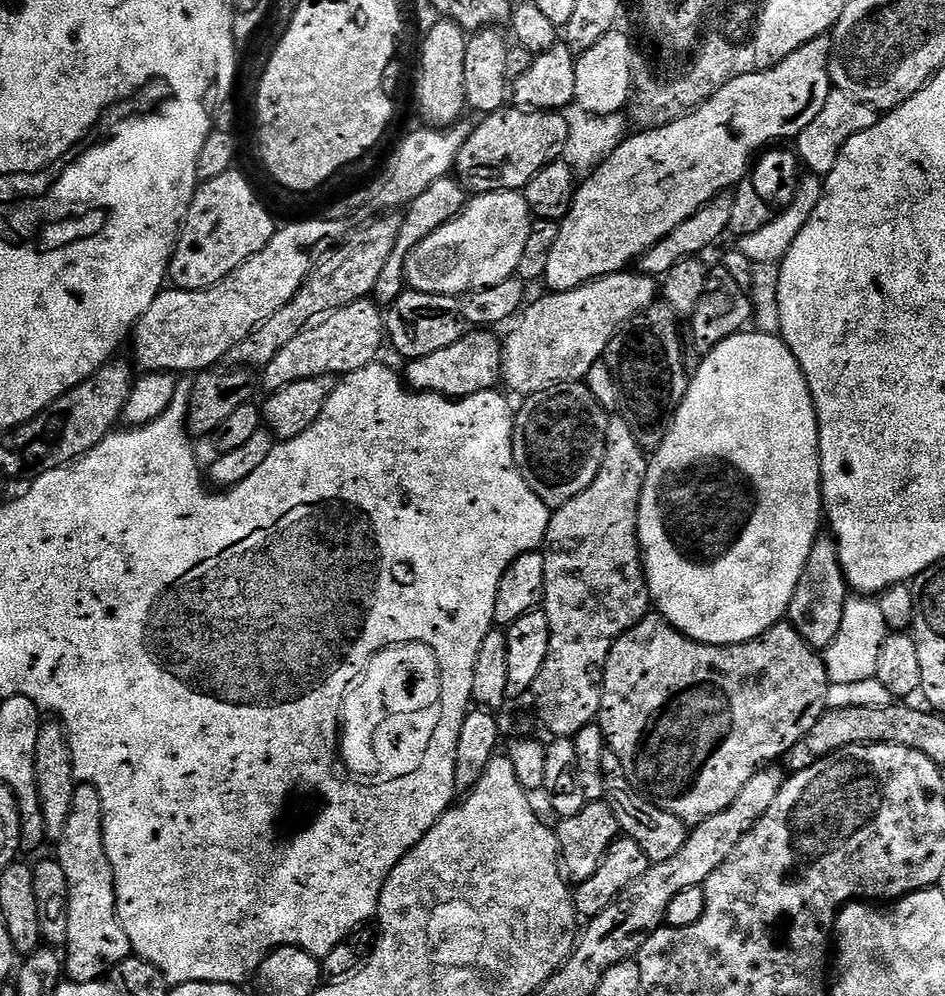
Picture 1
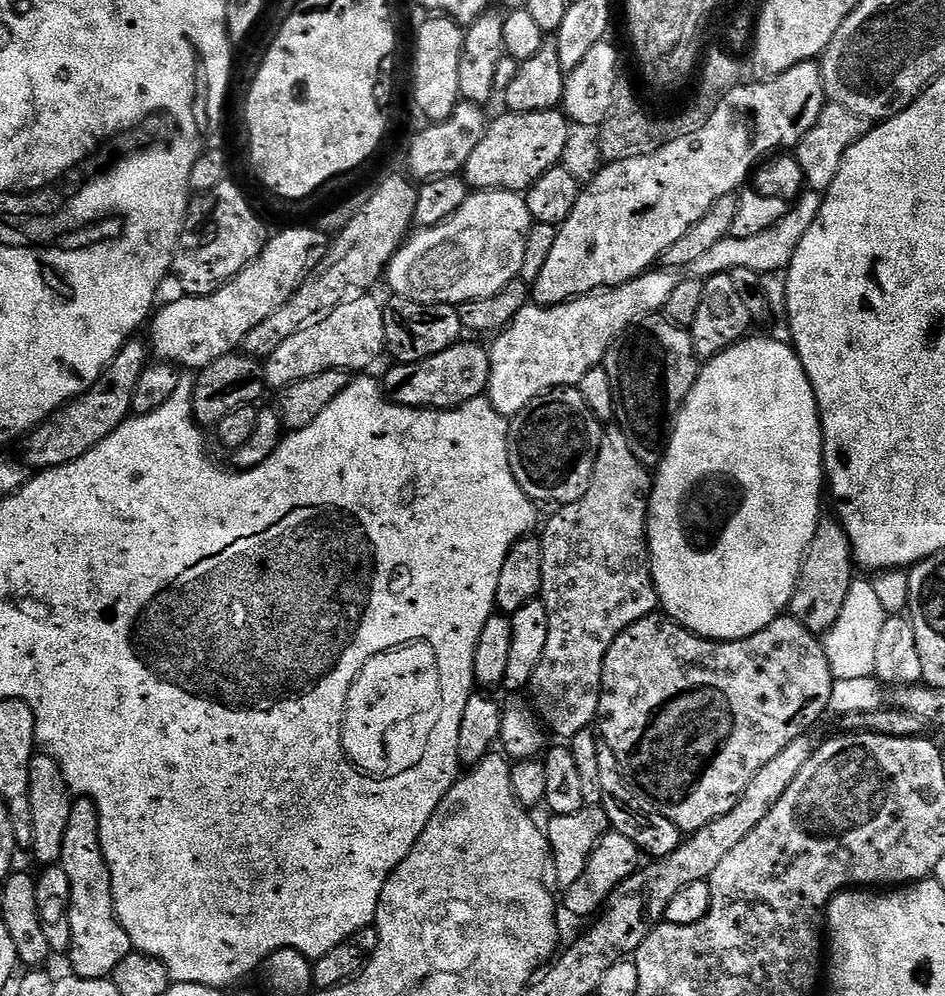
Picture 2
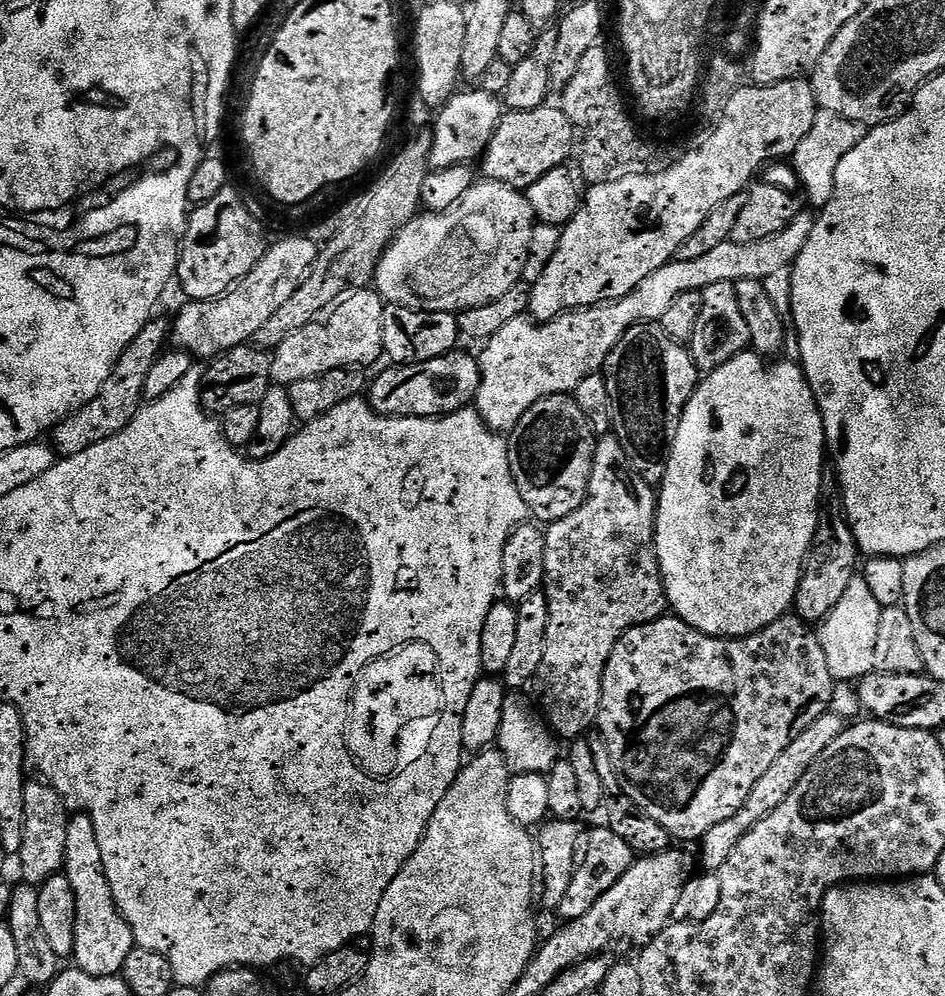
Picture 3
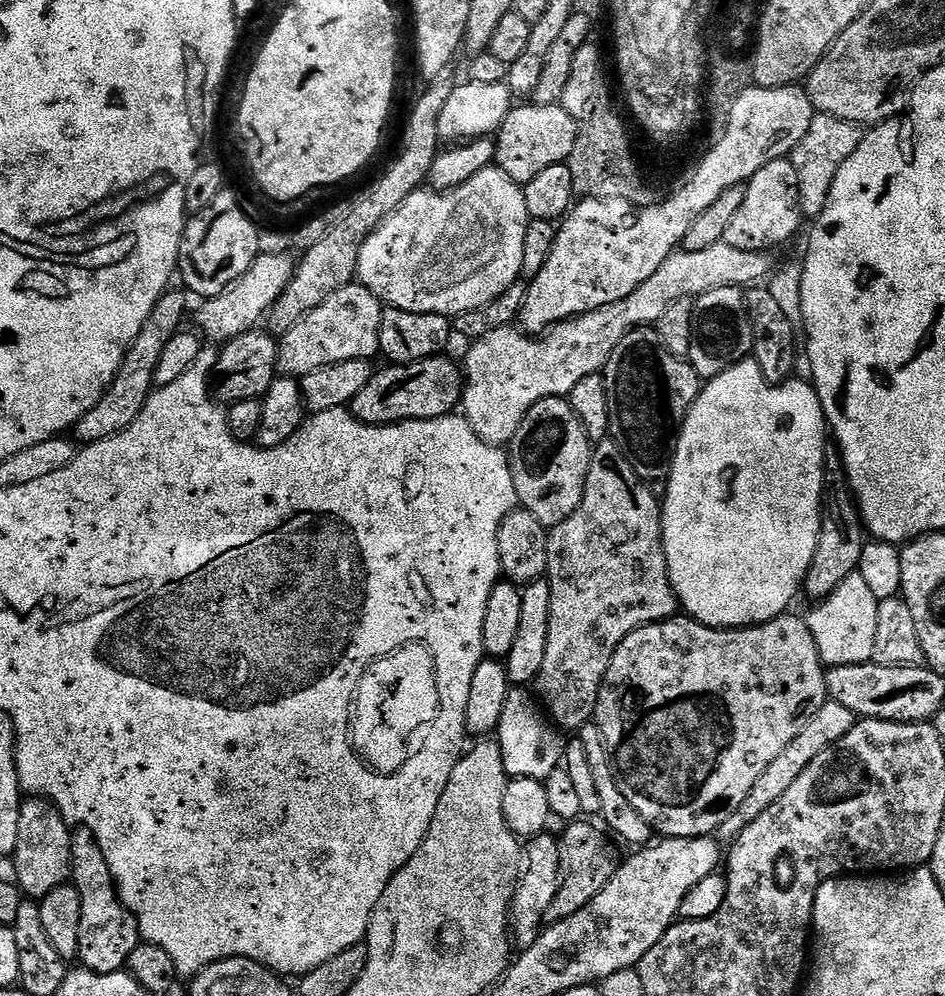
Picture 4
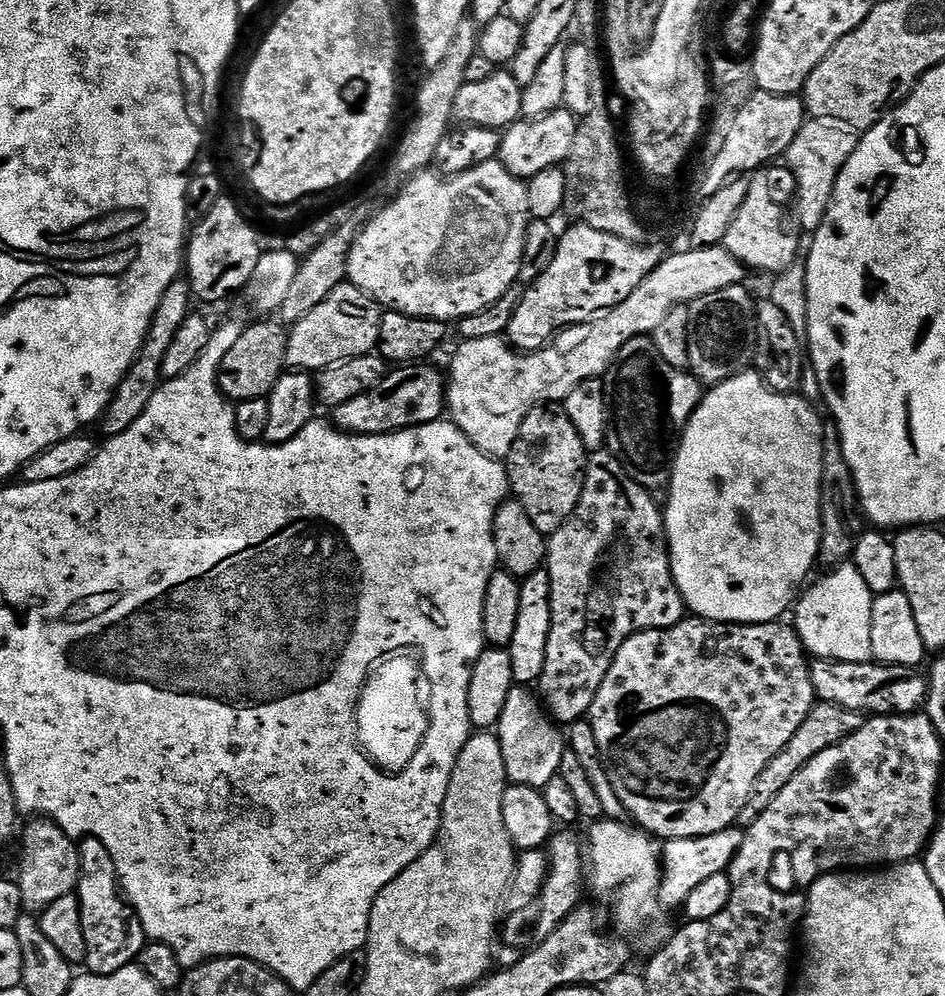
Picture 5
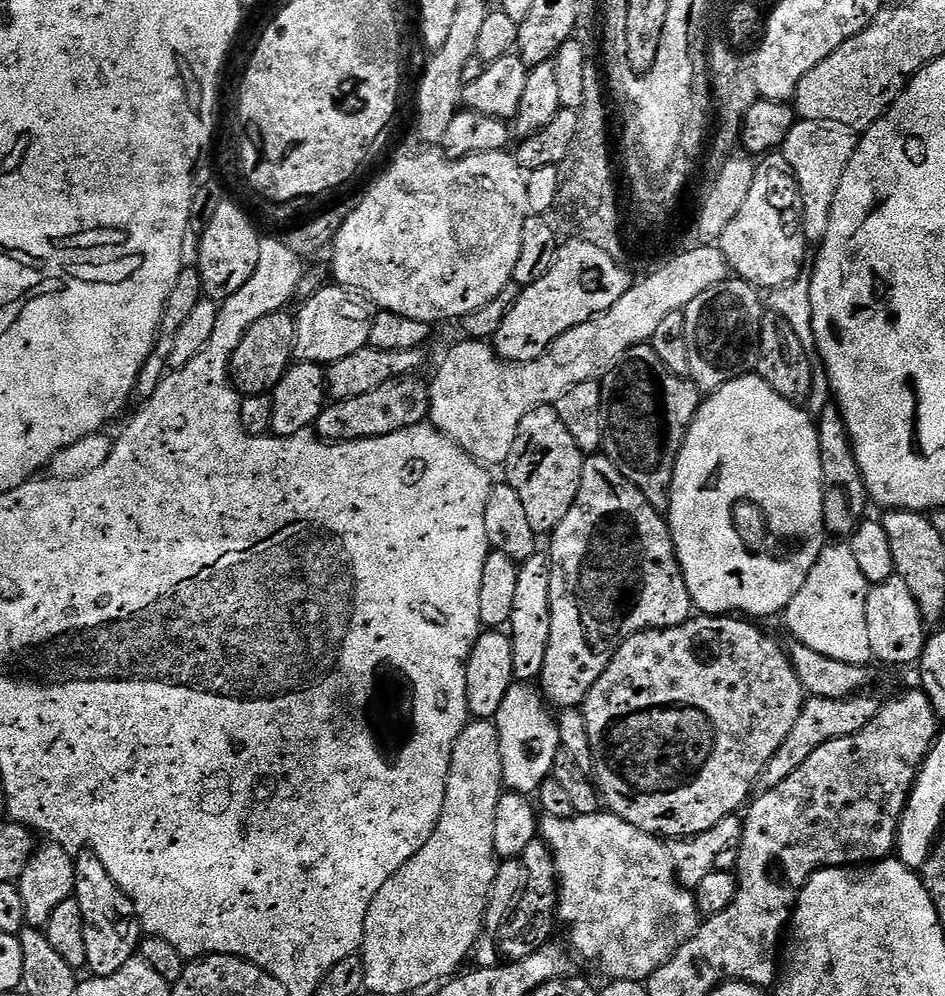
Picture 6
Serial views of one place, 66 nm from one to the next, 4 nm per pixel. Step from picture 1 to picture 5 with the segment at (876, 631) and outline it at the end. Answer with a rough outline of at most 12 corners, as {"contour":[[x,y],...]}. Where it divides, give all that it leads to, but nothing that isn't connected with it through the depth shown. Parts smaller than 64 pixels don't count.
{"contour":[[851,562],[795,601],[817,660],[869,663],[874,593]]}

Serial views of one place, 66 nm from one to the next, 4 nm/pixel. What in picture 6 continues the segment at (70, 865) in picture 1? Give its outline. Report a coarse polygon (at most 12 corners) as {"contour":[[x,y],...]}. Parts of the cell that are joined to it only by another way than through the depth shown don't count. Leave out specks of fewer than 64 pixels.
{"contour":[[75,857],[86,965],[112,976],[142,939],[132,899],[102,858]]}

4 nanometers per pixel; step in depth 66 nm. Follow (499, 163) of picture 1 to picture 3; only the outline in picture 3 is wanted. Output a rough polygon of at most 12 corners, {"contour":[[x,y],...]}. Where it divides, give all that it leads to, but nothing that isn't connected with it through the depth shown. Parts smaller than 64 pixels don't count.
{"contour":[[558,106],[505,111],[483,175],[527,190],[573,155]]}

